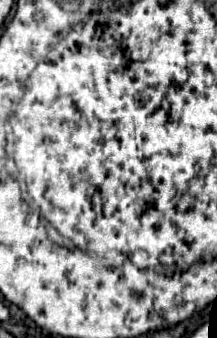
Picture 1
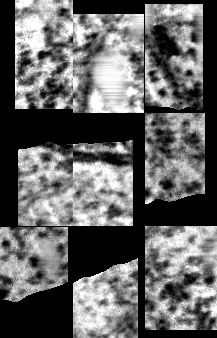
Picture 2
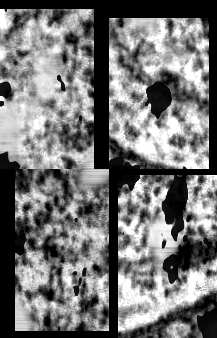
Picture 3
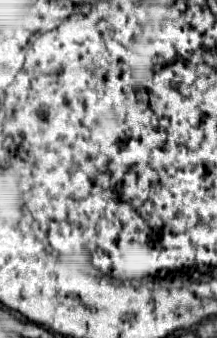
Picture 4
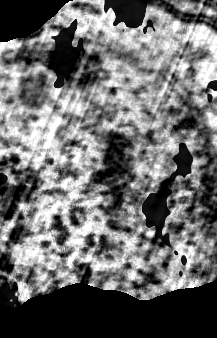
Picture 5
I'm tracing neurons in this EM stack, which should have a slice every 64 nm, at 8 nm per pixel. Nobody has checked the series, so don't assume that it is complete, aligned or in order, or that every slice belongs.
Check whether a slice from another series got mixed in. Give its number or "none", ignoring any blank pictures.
none

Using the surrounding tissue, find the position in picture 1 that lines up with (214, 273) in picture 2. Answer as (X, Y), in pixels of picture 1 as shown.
(111, 134)

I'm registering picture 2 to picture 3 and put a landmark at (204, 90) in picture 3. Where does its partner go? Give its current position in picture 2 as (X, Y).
(91, 97)

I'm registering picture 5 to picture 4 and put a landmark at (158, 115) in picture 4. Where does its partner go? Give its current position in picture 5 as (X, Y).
(46, 205)

